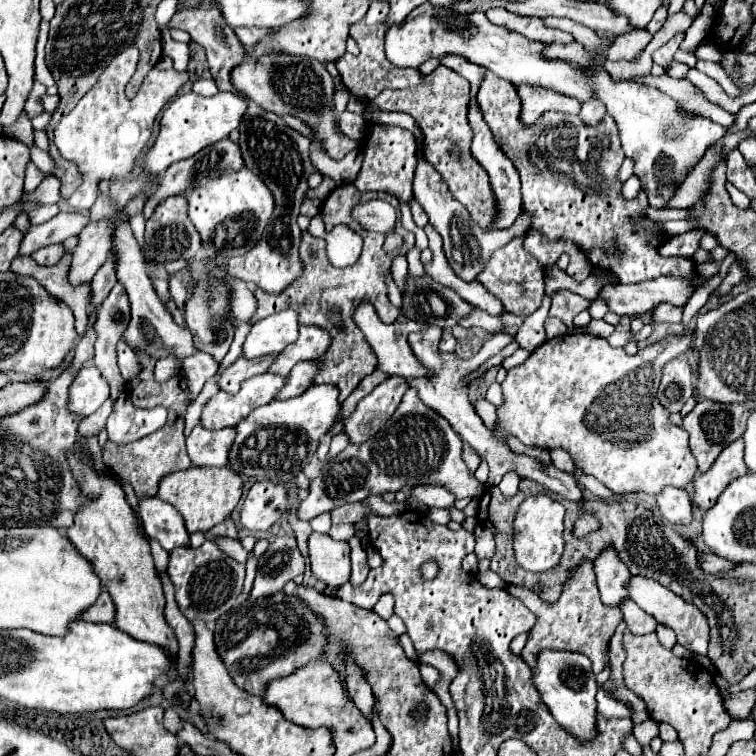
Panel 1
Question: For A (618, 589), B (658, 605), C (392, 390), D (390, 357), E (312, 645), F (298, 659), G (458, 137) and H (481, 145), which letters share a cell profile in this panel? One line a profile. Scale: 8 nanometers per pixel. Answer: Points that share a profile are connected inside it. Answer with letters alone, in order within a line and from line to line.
A
B
C
D
E F
G
H

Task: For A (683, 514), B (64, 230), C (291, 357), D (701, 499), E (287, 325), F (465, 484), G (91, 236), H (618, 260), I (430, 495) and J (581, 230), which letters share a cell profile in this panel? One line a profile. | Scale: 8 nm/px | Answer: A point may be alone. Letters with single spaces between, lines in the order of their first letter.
A
B
C
D
E
F
G
H J
I

